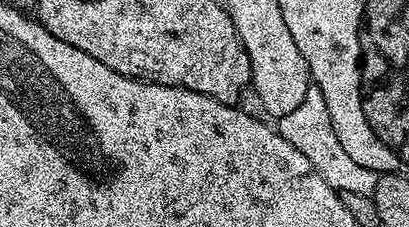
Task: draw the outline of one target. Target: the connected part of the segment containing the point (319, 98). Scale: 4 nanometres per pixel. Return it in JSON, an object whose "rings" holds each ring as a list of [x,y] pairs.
{"rings":[[[315,84],[308,85],[306,96],[302,96],[302,104],[298,104],[298,108],[286,112],[286,116],[278,119],[278,129],[282,136],[286,136],[286,140],[290,140],[290,144],[294,144],[294,148],[298,148],[298,152],[302,152],[302,156],[306,156],[306,160],[310,160],[310,164],[314,164],[318,176],[322,176],[322,180],[326,180],[330,188],[334,188],[340,194],[358,192],[372,195],[378,177],[376,171],[362,168],[362,164],[354,164],[354,160],[346,156],[346,148],[338,144],[338,136],[332,131],[326,96],[322,96]]]}

